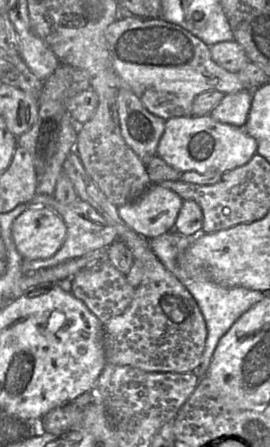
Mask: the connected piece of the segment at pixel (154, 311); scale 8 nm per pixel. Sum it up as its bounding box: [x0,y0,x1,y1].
[63,150,207,373]

